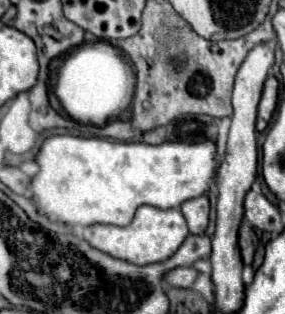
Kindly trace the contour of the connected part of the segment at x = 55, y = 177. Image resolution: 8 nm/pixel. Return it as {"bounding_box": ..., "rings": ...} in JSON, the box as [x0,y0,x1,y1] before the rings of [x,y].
{"bounding_box":[31,135,217,226],"rings":[[[54,135],[43,142],[37,164],[41,172],[31,180],[33,200],[49,220],[69,226],[127,226],[141,204],[171,210],[185,200],[203,196],[215,180],[217,144],[213,140],[145,144]]]}

